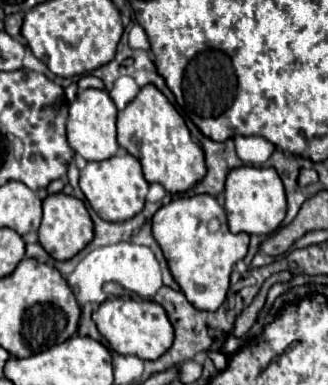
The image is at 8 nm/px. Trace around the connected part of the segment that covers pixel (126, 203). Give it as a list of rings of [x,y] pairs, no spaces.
[[[121,153],[99,163],[87,163],[87,167],[81,171],[79,187],[85,193],[93,211],[101,215],[101,219],[127,221],[143,209],[149,183],[143,179],[141,163],[133,155]]]

